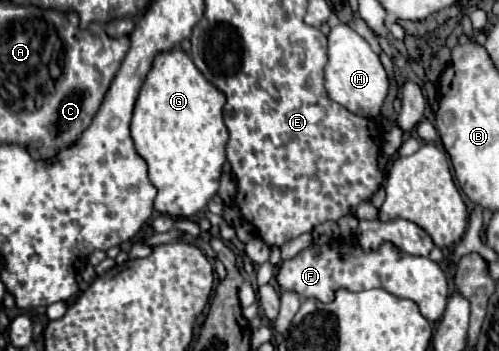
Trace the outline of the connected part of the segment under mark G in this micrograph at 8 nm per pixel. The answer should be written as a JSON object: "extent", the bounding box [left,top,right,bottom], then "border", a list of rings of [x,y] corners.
{"extent":[132,48,228,218],"border":[[[180,48],[170,52],[162,52],[156,56],[150,74],[146,76],[140,96],[134,106],[132,116],[132,140],[136,144],[138,154],[148,164],[148,178],[156,186],[158,194],[154,198],[154,208],[160,214],[168,214],[172,218],[188,218],[202,212],[212,196],[218,192],[218,182],[222,176],[222,166],[226,162],[226,142],[228,130],[224,126],[222,108],[224,108],[224,92],[216,90],[202,74],[196,70],[194,62]]]}

